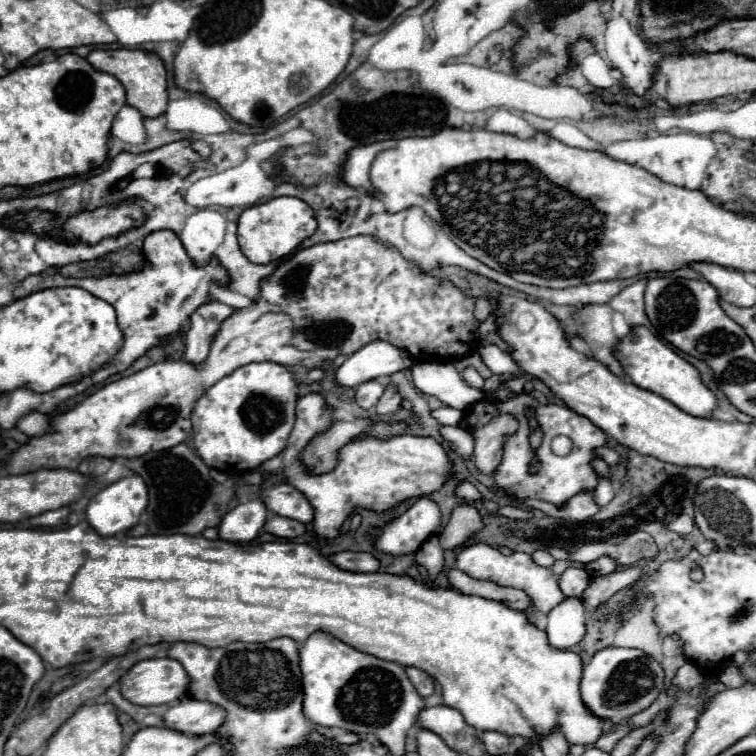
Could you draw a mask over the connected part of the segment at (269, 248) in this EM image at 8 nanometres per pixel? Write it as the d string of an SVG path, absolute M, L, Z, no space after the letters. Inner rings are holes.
M289 196L273 198L269 202L243 210L243 214L239 216L239 246L251 262L269 264L273 260L283 258L285 254L291 254L305 238L309 238L315 232L315 228L317 228L317 220L309 204ZM285 224L287 224L287 230L283 230Z

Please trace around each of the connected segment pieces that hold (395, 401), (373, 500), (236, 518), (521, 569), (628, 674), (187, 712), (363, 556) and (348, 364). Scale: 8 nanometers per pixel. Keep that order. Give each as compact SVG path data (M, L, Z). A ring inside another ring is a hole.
M387 384L383 396L379 398L379 402L377 402L377 406L375 406L375 412L377 412L379 416L389 416L389 414L397 412L399 406L401 406L401 394L397 392L395 386Z
M309 392L305 396L299 396L297 420L285 450L259 466L259 470L265 474L285 476L291 486L305 494L305 498L315 508L313 528L321 538L337 538L343 522L359 508L373 512L389 512L405 500L429 496L431 492L439 490L447 480L451 464L443 446L439 446L433 438L415 438L411 434L399 434L385 440L369 434L357 436L339 450L339 462L331 472L313 474L301 462L301 450L305 450L305 446L317 434L329 430L333 422L335 418L331 416L331 408L321 394Z
M259 498L237 504L219 524L219 538L227 542L253 542L267 522L267 508Z
M473 544L473 546L467 546L463 548L457 558L455 558L455 568L459 568L461 572L469 574L471 578L479 578L479 580L491 580L499 586L511 586L511 588L521 588L525 590L531 598L533 598L533 606L526 612L530 622L536 623L537 613L547 614L553 606L557 606L565 596L563 592L559 590L559 584L557 584L557 578L553 576L553 572L549 568L543 568L543 566L537 566L529 554L521 554L521 552L515 552L511 556L505 556L501 554L499 550L487 546L487 544Z
M603 648L583 668L581 696L595 716L617 724L649 708L663 690L663 684L665 672L653 656L635 648Z
M185 696L179 700L179 704L173 704L167 708L163 720L165 728L201 736L201 734L213 734L225 718L225 710L209 704L209 702L199 702L191 696Z
M339 552L329 556L331 562L335 562L343 570L351 572L377 572L379 560L369 552Z
M375 340L355 354L351 354L337 368L337 382L343 386L357 388L363 382L375 380L379 376L391 376L399 370L407 370L413 366L413 358L409 354L385 340Z

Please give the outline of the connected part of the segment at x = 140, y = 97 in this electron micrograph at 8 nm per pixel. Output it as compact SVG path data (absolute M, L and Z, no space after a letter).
M91 50L87 62L101 72L113 74L127 92L127 104L137 108L145 118L161 116L167 108L167 78L165 68L157 62L157 58L145 50Z

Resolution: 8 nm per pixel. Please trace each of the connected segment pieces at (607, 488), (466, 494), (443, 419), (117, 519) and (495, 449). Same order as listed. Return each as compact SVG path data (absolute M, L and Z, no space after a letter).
M599 478L599 484L597 484L597 488L593 490L593 496L595 496L595 502L599 504L599 506L605 506L605 504L609 504L611 500L613 500L613 486L611 486L611 482L607 480L607 478Z
M463 480L463 482L457 484L457 488L455 488L455 496L457 496L461 502L467 502L467 504L483 500L483 496L479 494L479 490L477 490L469 480Z
M443 406L439 410L433 412L433 418L437 418L439 424L449 424L449 426L457 426L463 418L463 412L461 410L455 410L455 408L449 408L449 406Z
M129 474L129 476L123 476L121 480L105 486L103 490L99 490L91 498L91 502L87 506L87 512L85 512L87 522L101 536L115 536L119 532L125 532L125 530L133 528L139 522L139 516L147 508L147 502L149 502L149 496L147 496L145 480L139 474Z
M503 414L493 418L487 426L471 432L475 436L475 466L481 474L493 474L503 454L503 434L515 432L517 420Z

